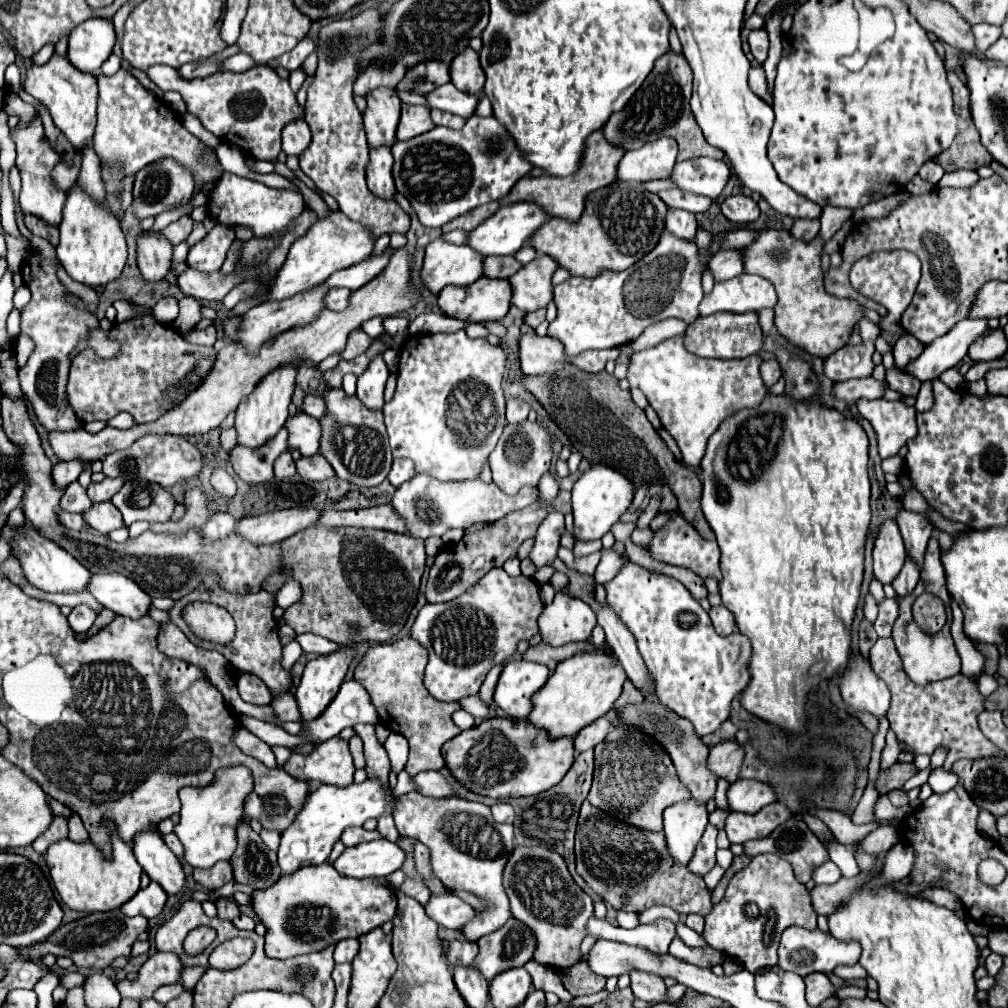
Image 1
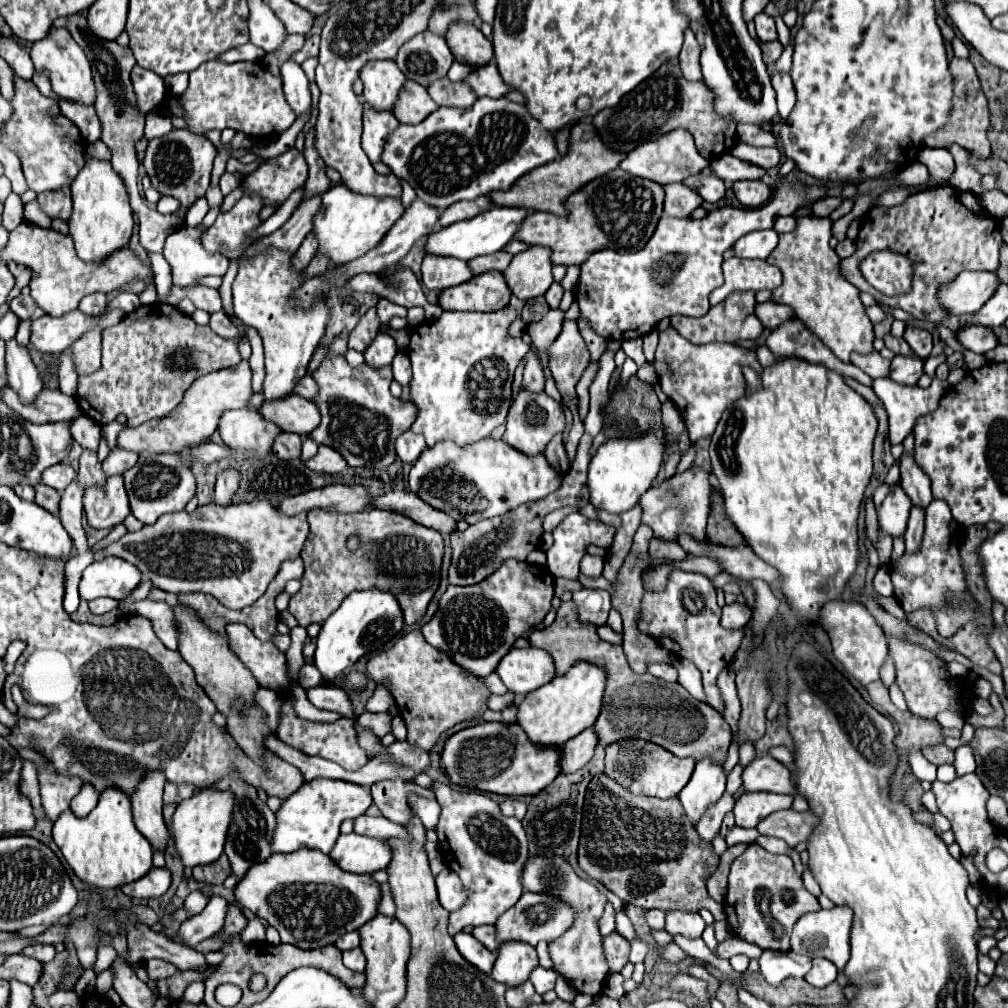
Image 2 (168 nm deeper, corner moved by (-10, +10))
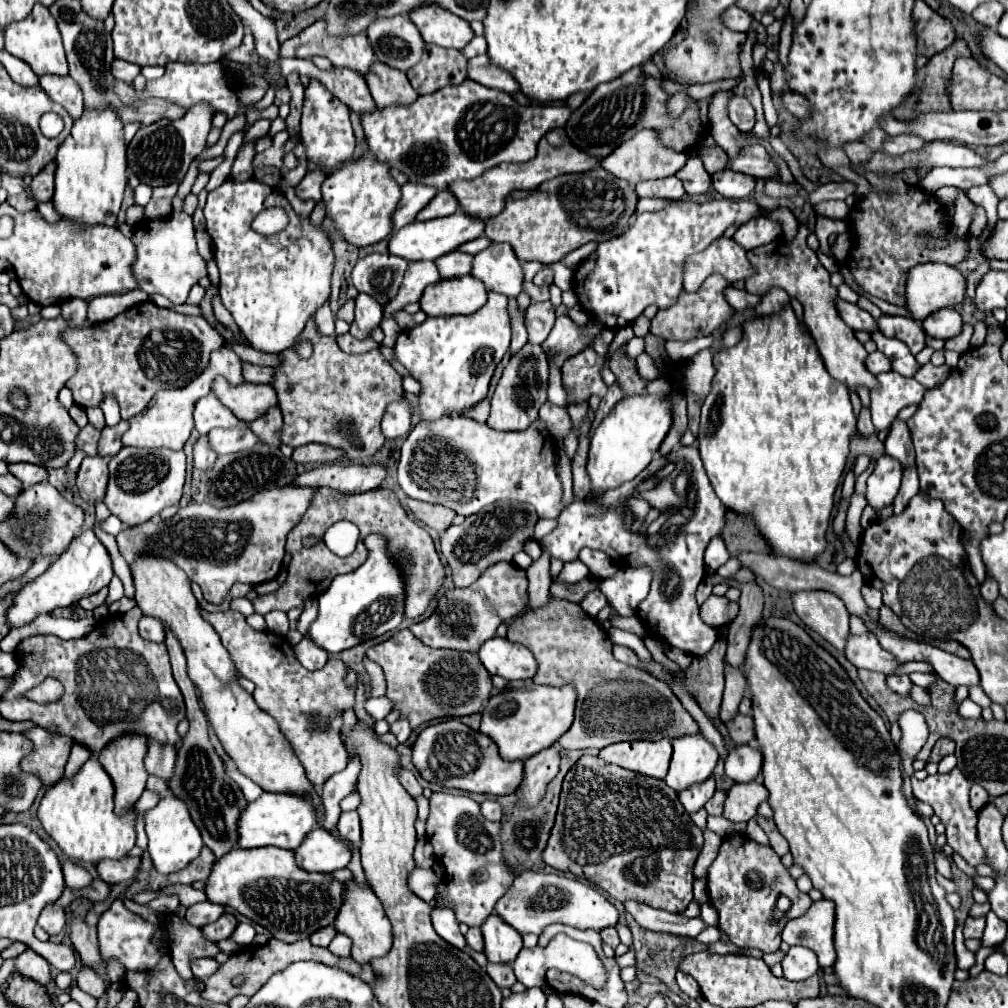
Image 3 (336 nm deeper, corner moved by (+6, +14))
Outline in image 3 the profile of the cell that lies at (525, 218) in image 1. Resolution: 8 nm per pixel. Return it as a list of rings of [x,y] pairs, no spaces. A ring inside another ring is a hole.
[[[458,210],[452,216],[446,218],[434,218],[426,222],[412,222],[412,226],[404,226],[404,230],[394,230],[390,242],[388,242],[388,252],[406,260],[436,260],[452,250],[456,250],[460,244],[478,238],[484,234],[484,222],[476,220],[462,210]]]

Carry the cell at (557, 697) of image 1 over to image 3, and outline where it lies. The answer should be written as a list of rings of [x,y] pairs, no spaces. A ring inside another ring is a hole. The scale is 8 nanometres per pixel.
[[[528,682],[524,688],[504,690],[492,696],[482,710],[480,732],[490,736],[498,752],[504,760],[528,760],[530,756],[538,754],[552,746],[574,720],[574,704],[576,704],[576,690],[572,686],[552,688],[552,686],[536,686]]]

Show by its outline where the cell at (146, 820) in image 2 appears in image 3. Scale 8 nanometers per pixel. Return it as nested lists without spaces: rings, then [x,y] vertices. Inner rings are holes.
[[[124,734],[104,750],[98,760],[110,774],[116,788],[116,812],[128,812],[146,788],[148,772],[144,770],[146,738],[142,734]]]

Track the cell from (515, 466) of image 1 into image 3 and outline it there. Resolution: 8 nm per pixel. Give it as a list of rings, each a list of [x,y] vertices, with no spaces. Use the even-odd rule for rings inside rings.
[[[526,342],[526,346],[522,346],[520,352],[510,356],[510,362],[504,368],[504,374],[494,390],[494,396],[490,400],[492,408],[488,426],[506,432],[526,430],[538,418],[538,410],[546,402],[546,388],[548,388],[548,358],[544,354],[544,348]]]

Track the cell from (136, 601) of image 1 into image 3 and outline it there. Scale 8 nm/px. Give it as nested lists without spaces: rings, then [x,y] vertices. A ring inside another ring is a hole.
[[[92,528],[82,530],[68,546],[68,550],[48,566],[44,574],[28,582],[16,596],[12,596],[12,608],[8,608],[6,624],[8,628],[20,628],[30,624],[36,616],[52,612],[54,608],[66,608],[76,604],[84,596],[96,594],[100,588],[108,586],[114,576],[108,550],[96,538]]]

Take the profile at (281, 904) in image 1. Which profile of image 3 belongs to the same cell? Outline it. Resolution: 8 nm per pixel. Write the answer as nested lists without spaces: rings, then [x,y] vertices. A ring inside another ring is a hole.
[[[250,848],[230,850],[216,860],[206,878],[204,892],[210,902],[230,906],[246,918],[268,928],[282,942],[298,942],[318,928],[330,926],[342,906],[344,886],[330,874],[304,872],[296,866],[294,852],[282,848]]]

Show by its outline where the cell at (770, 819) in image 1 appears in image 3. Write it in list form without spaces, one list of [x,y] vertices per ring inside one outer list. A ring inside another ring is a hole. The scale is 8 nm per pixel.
[[[760,782],[734,784],[728,790],[724,804],[724,818],[732,822],[748,822],[756,816],[758,806],[768,798],[768,790]]]

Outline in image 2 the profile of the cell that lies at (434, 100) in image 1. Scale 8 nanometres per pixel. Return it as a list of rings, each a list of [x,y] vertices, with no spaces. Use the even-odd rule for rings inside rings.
[[[494,60],[490,62],[490,66],[482,66],[482,68],[474,70],[470,76],[464,78],[464,82],[472,88],[472,92],[476,94],[476,98],[482,98],[482,96],[500,98],[506,92],[510,92],[510,88],[504,86]]]

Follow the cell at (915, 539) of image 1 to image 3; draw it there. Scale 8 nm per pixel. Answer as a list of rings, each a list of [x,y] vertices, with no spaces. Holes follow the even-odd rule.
[[[894,420],[892,422],[890,434],[888,434],[884,446],[886,446],[886,454],[896,458],[904,468],[914,464],[912,438],[910,438],[910,430],[908,430],[906,422],[902,422],[902,420]]]

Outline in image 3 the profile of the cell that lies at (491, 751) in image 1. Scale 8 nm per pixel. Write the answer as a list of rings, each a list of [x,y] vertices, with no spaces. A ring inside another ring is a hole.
[[[456,718],[424,728],[412,746],[412,762],[420,776],[428,782],[440,784],[444,788],[492,796],[514,794],[520,786],[524,768],[524,762],[504,762],[496,744],[488,736],[470,730]]]

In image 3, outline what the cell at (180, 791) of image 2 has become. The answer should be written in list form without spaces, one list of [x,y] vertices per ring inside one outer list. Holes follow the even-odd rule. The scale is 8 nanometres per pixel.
[[[152,738],[148,740],[148,754],[146,754],[148,774],[156,774],[164,780],[170,780],[174,774],[174,762],[176,762],[176,746],[156,746]]]

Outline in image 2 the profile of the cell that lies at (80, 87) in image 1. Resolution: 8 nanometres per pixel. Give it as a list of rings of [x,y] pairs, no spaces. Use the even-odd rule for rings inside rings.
[[[52,28],[44,40],[32,44],[30,56],[32,56],[36,72],[44,72],[44,70],[48,72],[50,82],[52,82],[52,90],[58,98],[70,100],[76,104],[84,104],[84,106],[94,106],[96,86],[94,86],[90,62],[88,62],[84,50],[80,50],[80,46],[72,40],[72,36],[68,34],[66,28],[58,28],[58,30]]]

